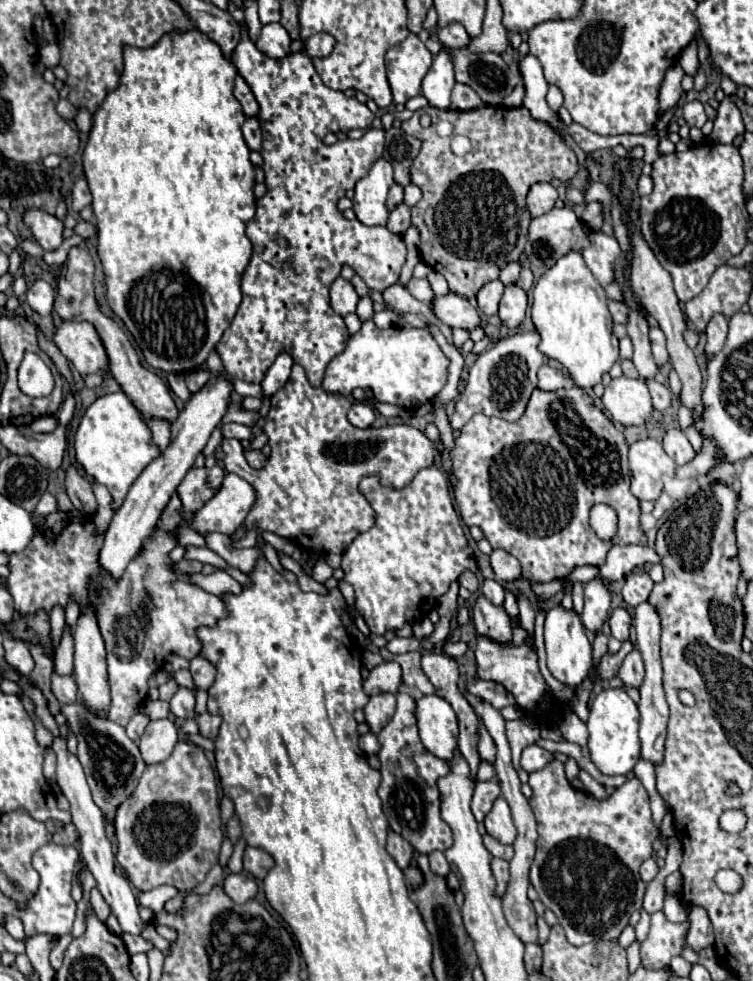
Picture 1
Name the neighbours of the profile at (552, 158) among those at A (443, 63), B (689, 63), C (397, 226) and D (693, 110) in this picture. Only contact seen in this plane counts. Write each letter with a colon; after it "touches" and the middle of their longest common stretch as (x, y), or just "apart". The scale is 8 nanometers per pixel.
A: touches (439, 109)
B: apart
C: touches (410, 216)
D: apart

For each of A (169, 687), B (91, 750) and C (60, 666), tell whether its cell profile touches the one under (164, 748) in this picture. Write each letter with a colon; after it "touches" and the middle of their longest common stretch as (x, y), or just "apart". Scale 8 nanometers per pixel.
A: apart
B: touches (141, 754)
C: apart

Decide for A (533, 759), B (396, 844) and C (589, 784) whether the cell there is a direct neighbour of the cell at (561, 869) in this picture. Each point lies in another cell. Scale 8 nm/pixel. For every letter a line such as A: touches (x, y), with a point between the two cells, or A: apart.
A: touches (541, 768)
B: apart
C: touches (593, 796)

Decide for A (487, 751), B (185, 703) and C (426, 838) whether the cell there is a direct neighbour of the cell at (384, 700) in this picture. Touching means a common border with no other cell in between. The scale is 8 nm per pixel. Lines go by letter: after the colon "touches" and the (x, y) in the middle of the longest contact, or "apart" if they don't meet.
A: apart
B: apart
C: touches (391, 715)

